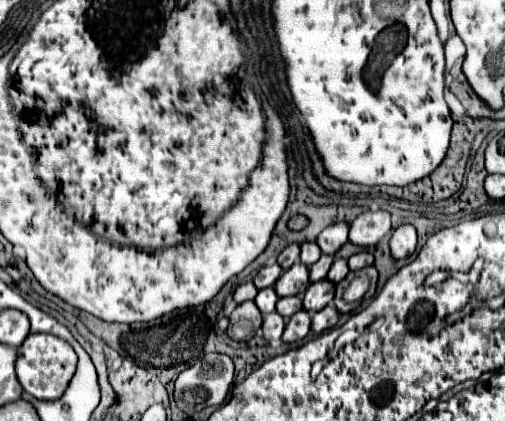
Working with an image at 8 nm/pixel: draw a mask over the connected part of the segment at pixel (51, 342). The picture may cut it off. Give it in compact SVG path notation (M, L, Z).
M30 334L18 348L16 374L22 388L38 400L58 400L76 372L76 352L62 338L52 334Z

